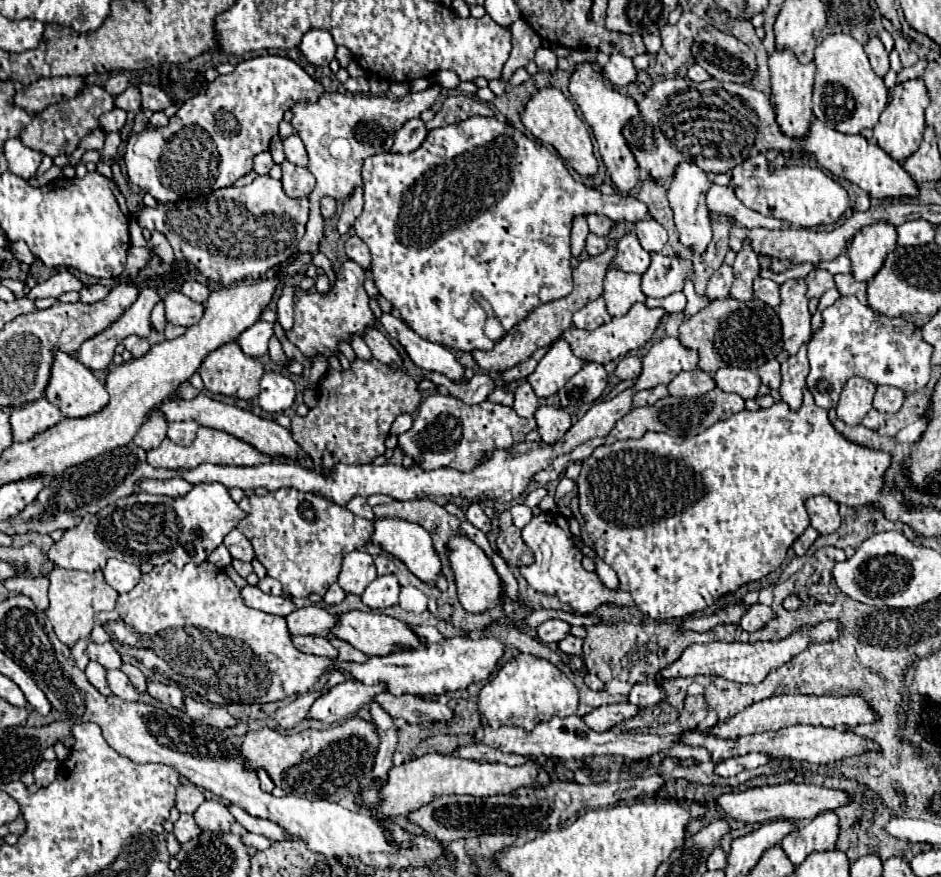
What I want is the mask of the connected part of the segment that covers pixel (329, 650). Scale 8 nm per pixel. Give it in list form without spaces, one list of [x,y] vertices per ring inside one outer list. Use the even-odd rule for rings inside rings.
[[[291,635],[291,641],[303,653],[321,655],[321,657],[329,657],[329,659],[337,657],[337,649],[325,637],[317,637],[317,635]]]

